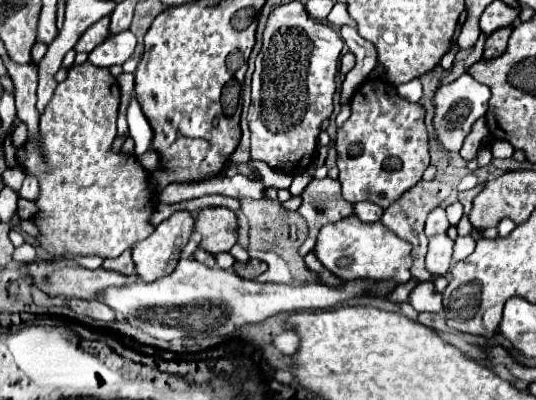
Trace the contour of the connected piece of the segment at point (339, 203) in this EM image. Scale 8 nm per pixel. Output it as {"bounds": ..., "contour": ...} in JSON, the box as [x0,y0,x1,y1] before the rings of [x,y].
{"bounds":[298,178,354,256],"contour":[[[324,178],[324,180],[312,180],[308,184],[308,188],[302,194],[302,206],[298,208],[298,212],[306,218],[310,226],[310,234],[306,242],[300,246],[300,256],[306,256],[308,252],[312,252],[316,244],[320,226],[350,216],[354,212],[354,206],[342,198],[338,180]]]}

